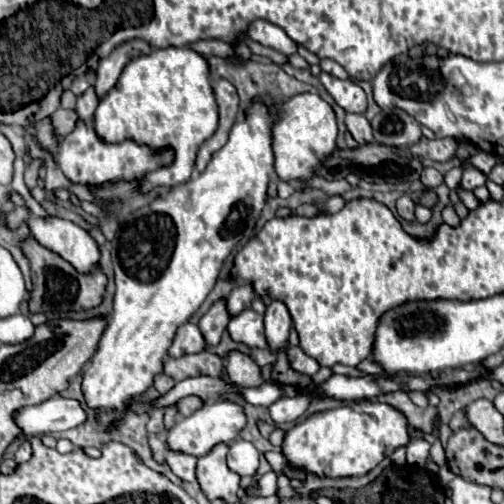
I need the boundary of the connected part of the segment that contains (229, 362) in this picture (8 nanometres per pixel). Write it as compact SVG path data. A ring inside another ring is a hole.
M230 353L230 357L226 359L226 371L232 383L236 383L238 387L252 387L252 385L262 385L264 377L262 371L258 367L258 363L244 353Z

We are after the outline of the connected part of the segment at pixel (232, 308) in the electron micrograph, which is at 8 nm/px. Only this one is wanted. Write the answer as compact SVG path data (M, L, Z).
M246 281L246 283L240 283L232 289L232 293L228 295L226 307L228 307L230 315L238 315L240 311L248 309L254 299L256 299L256 293L252 293L252 285L248 285L248 281Z

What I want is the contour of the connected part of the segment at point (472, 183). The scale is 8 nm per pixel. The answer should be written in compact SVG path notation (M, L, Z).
M470 167L470 169L464 169L464 173L462 173L462 181L460 181L460 189L466 189L466 191L474 191L476 187L480 187L480 185L484 185L486 183L486 175L480 171L480 169L476 169L476 167Z

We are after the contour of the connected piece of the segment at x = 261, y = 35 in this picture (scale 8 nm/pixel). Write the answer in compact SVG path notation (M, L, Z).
M256 19L248 25L248 35L266 45L266 47L272 47L284 55L290 55L290 53L296 53L296 43L278 27L278 25L272 25L270 21L264 21L264 19Z

